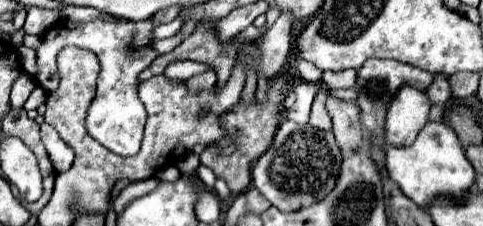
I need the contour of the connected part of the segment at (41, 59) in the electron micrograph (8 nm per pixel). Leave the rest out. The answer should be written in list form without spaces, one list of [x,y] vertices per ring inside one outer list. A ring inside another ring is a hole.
[[[58,21],[54,27],[46,31],[42,37],[42,45],[38,47],[38,67],[40,73],[36,81],[48,91],[58,89],[58,67],[56,67],[56,55],[60,49],[68,45],[76,45],[82,49],[88,49],[98,55],[100,59],[100,75],[98,75],[98,91],[96,99],[90,105],[88,117],[86,117],[86,129],[92,139],[102,143],[106,149],[114,151],[116,155],[134,155],[140,149],[144,125],[146,125],[146,109],[144,103],[138,97],[138,85],[140,85],[140,71],[154,61],[156,51],[152,49],[152,21],[90,21],[90,23],[70,23],[70,21]]]

